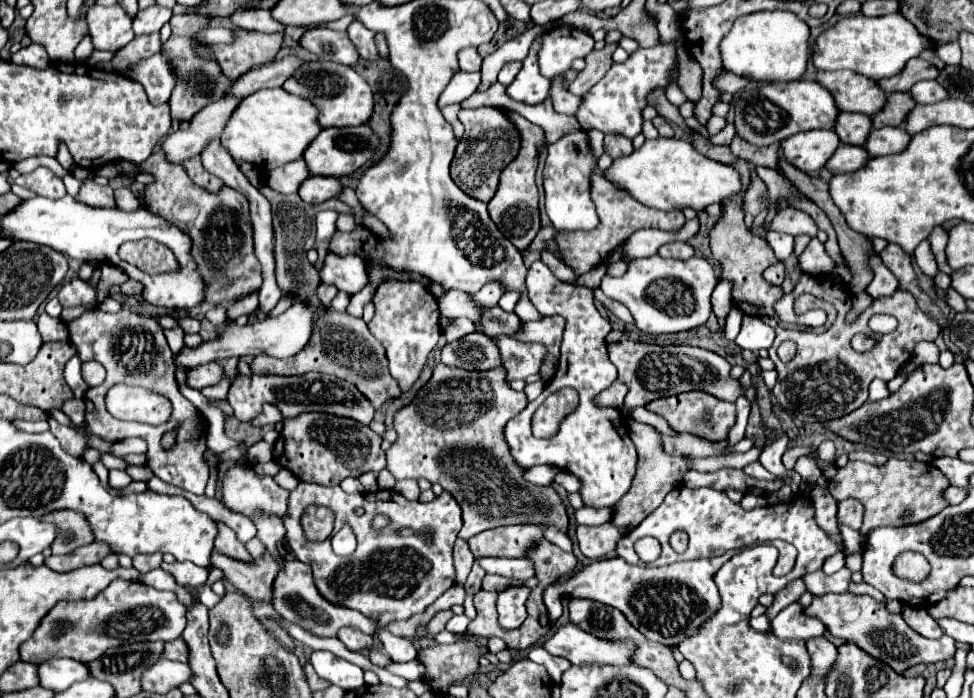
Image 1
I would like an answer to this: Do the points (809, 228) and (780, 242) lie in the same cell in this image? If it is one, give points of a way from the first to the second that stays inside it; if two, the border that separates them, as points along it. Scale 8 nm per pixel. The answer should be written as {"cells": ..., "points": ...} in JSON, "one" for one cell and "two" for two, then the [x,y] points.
{"cells":"two","points":[[768,230],[788,233],[789,235],[795,237]]}

